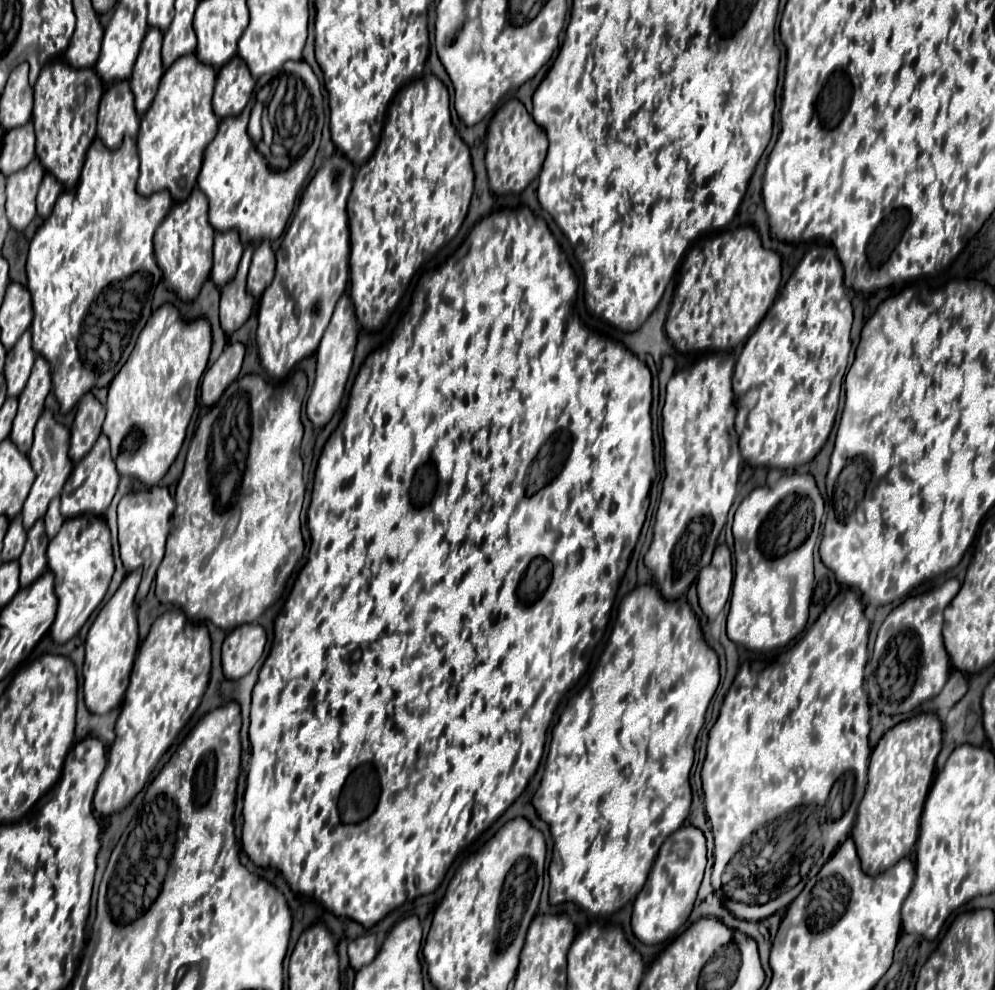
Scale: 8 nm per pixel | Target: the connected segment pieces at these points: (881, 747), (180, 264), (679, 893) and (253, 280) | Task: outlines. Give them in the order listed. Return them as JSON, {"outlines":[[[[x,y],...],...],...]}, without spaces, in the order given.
{"outlines":[[[[917,714],[899,722],[875,746],[869,764],[869,784],[851,834],[865,874],[877,876],[911,854],[919,836],[919,820],[931,788],[939,750],[941,724],[935,714]]],[[[195,188],[185,202],[179,202],[171,208],[171,212],[161,222],[153,238],[155,260],[163,272],[163,282],[167,290],[175,292],[185,302],[193,302],[199,296],[201,286],[209,278],[211,266],[213,266],[215,230],[207,220],[207,210],[209,210],[209,204],[205,194],[199,188]]],[[[681,826],[675,834],[671,834],[663,842],[659,854],[663,858],[661,862],[667,862],[665,872],[655,872],[655,866],[651,868],[647,884],[633,902],[633,916],[631,916],[633,934],[637,936],[637,940],[649,946],[665,942],[687,922],[707,864],[705,836],[695,826]]],[[[261,242],[253,252],[253,262],[247,278],[247,292],[261,298],[263,290],[271,284],[275,276],[275,254],[271,250],[271,242]]]]}

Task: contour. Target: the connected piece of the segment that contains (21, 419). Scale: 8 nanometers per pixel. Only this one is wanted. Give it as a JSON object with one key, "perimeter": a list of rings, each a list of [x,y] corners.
{"perimeter":[[[37,356],[31,378],[19,396],[19,410],[13,420],[13,430],[9,436],[21,454],[27,454],[31,450],[33,428],[43,412],[43,404],[49,390],[51,390],[51,372],[47,360]]]}

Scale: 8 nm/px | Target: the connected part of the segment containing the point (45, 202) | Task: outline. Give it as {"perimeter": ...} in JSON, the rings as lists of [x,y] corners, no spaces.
{"perimeter":[[[45,174],[43,178],[43,186],[39,188],[39,194],[37,194],[37,214],[41,218],[49,218],[51,216],[51,210],[55,206],[55,200],[57,196],[61,194],[61,184],[57,182],[55,176],[51,174]]]}

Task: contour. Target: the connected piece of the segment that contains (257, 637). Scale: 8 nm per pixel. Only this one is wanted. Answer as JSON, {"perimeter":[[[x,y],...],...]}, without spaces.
{"perimeter":[[[243,624],[231,630],[223,642],[223,674],[227,680],[239,680],[251,672],[251,668],[261,658],[267,644],[267,634],[259,624]]]}

